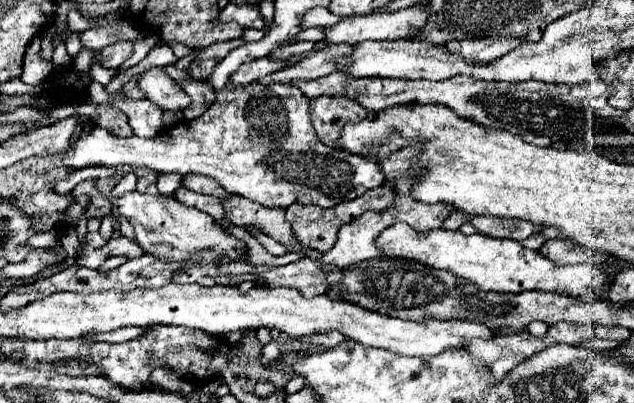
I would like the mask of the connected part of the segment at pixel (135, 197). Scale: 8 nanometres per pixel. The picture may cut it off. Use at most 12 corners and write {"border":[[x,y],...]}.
{"border":[[132,191],[116,199],[146,253],[214,263],[248,251],[208,213]]}

